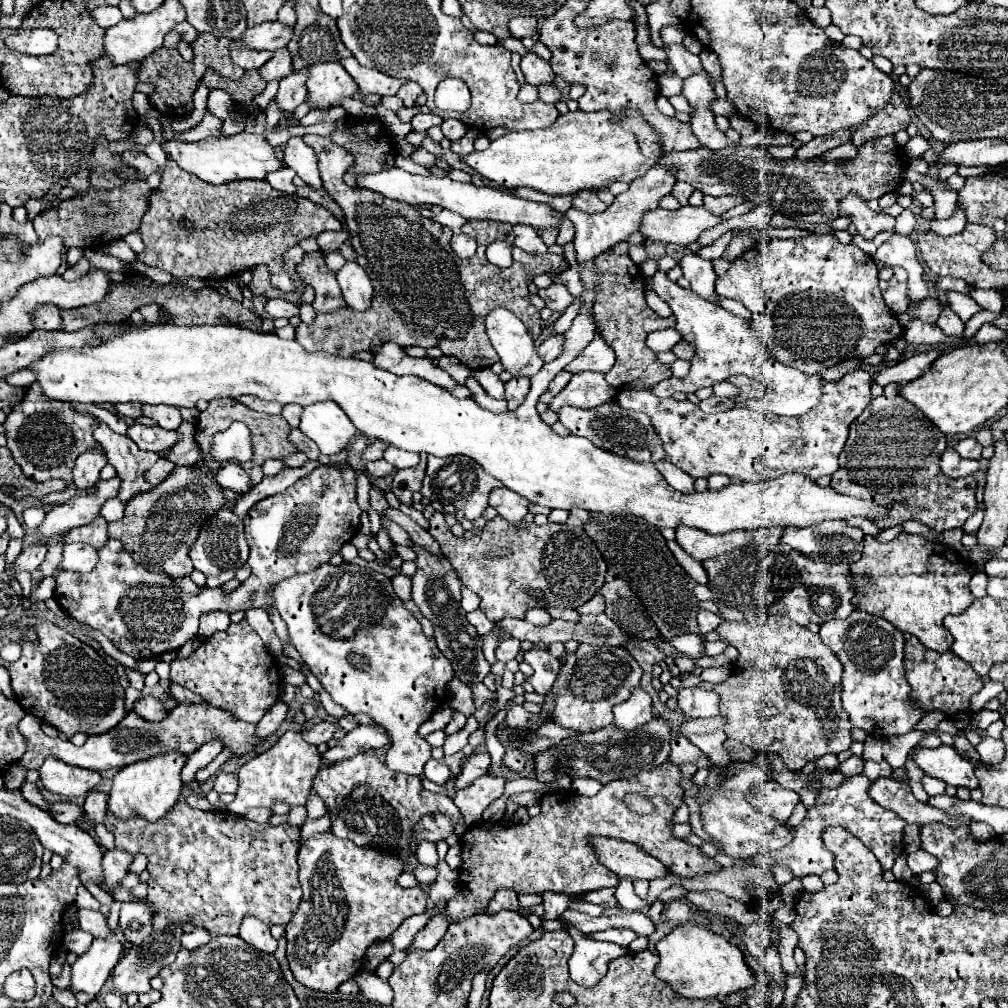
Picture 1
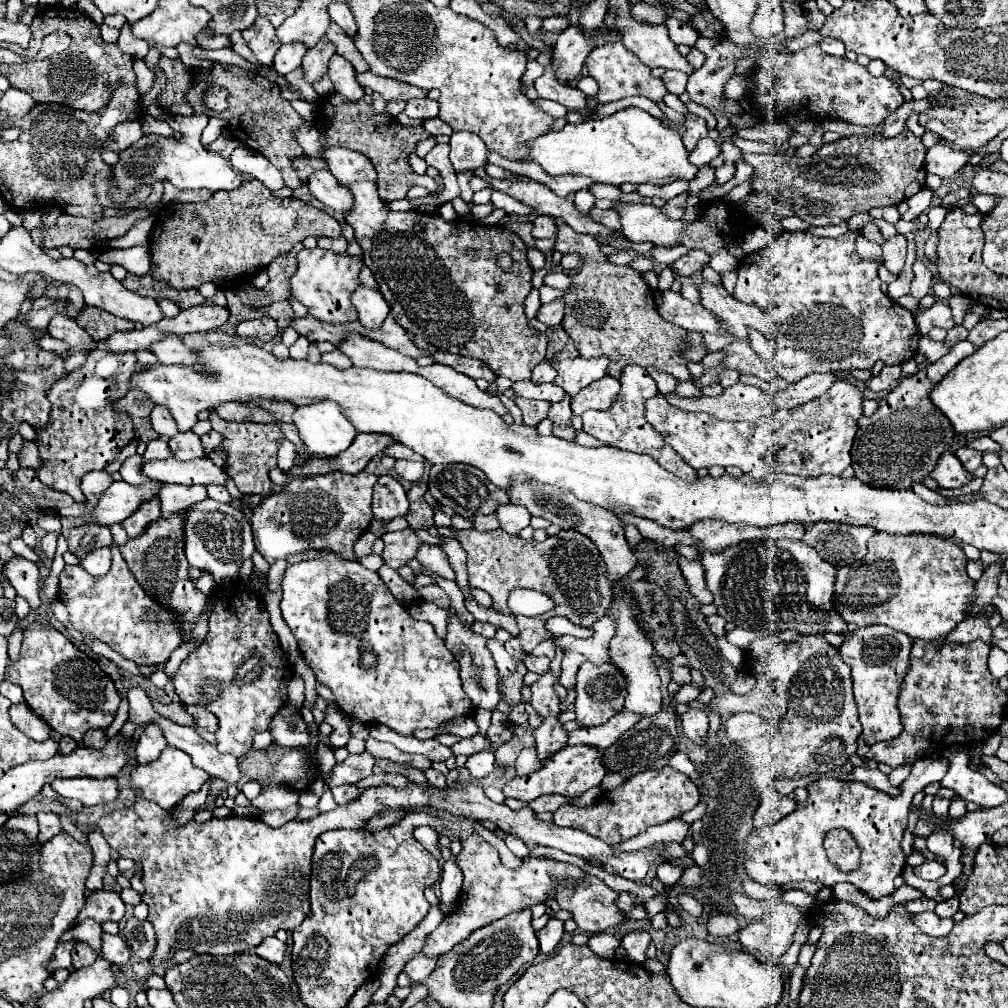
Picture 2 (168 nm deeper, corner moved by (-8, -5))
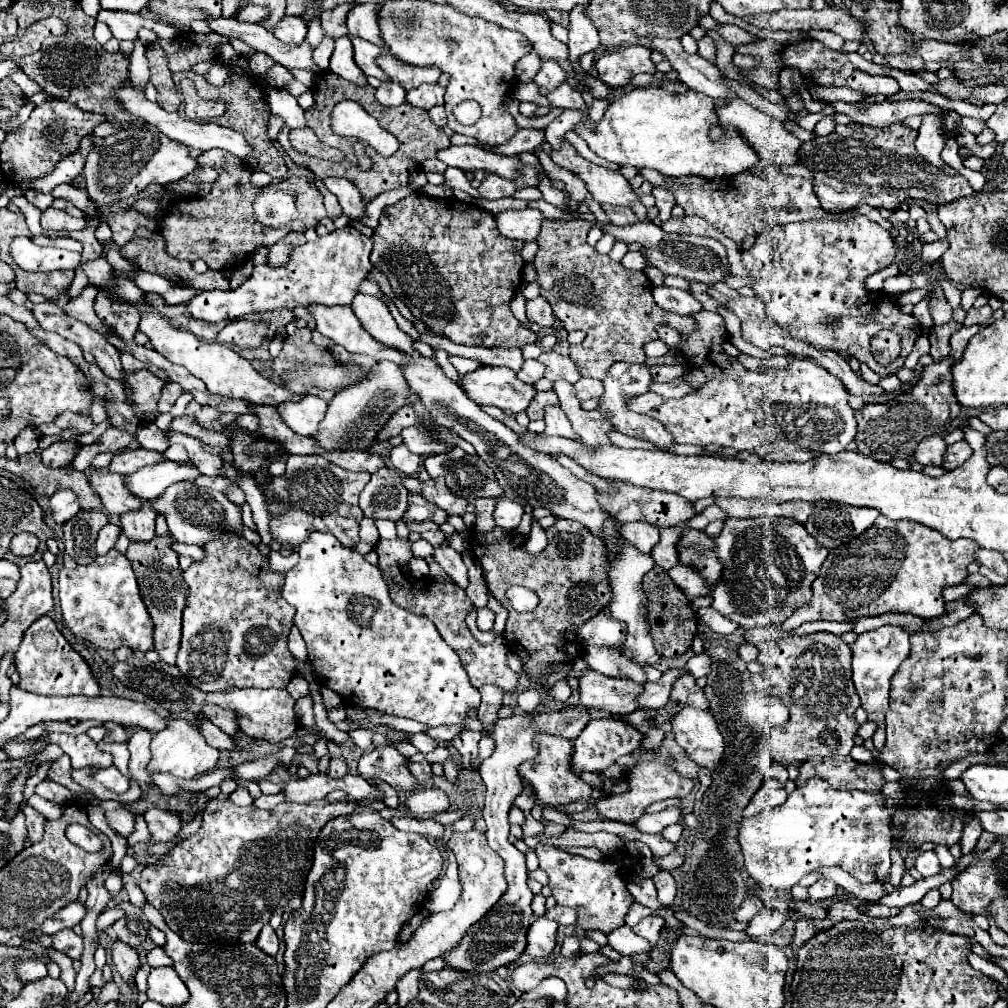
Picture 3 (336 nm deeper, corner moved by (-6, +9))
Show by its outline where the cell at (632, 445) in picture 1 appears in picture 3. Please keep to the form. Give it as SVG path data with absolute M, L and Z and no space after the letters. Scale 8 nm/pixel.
M616 362L610 366L606 380L604 380L604 394L602 394L602 402L600 402L600 412L606 414L606 418L614 424L614 428L622 434L634 436L634 438L644 438L650 440L652 444L660 446L660 448L668 448L672 446L672 436L666 432L666 428L662 428L662 424L658 424L656 420L650 420L648 416L642 414L634 414L626 408L626 400L644 394L648 390L648 386L652 384L652 376L646 364L626 364L626 362Z

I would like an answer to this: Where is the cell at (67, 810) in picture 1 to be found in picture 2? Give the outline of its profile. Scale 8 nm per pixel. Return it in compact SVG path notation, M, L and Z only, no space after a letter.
M40 812L40 814L36 814L36 818L38 818L38 824L40 824L40 842L46 842L46 840L50 840L56 834L62 832L58 814L54 814L54 812Z

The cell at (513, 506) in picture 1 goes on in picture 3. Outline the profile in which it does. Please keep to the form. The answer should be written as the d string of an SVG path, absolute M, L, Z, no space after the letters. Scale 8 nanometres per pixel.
M500 496L494 510L494 522L504 532L514 532L522 520L522 514L524 514L524 508L518 502Z

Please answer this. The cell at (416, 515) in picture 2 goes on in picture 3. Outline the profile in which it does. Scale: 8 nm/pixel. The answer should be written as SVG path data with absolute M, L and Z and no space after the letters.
M410 494L408 496L408 510L404 514L404 522L432 520L436 524L444 524L446 518L448 518L448 514L444 510L440 510L434 504L426 502L422 496L418 496L418 494Z

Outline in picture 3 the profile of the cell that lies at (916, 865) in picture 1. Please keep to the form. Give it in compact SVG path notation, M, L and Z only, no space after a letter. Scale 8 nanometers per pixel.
M930 850L930 852L924 852L924 854L920 854L920 856L916 858L916 870L918 870L924 878L928 878L928 876L938 874L938 872L942 870L942 866L940 866L940 862L938 862L938 856Z

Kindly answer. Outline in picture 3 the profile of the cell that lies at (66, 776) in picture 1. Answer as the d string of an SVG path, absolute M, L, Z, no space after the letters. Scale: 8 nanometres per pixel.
M110 766L110 768L102 768L98 772L94 772L94 778L98 782L102 782L108 790L116 792L116 794L122 794L130 788L130 778L126 778L118 768Z

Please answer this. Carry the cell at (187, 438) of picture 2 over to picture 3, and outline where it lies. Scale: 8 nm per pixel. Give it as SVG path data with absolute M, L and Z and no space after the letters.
M170 434L168 440L170 440L170 444L184 444L186 446L188 458L196 464L196 468L200 470L202 476L226 476L224 462L218 456L208 454L202 448L202 440L186 436L186 434Z

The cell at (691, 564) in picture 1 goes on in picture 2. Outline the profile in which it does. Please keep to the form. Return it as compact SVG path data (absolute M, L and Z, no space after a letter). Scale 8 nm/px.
M686 556L678 558L682 574L688 582L688 586L692 588L694 596L700 600L700 604L710 604L712 602L712 592L706 586L706 578L704 578L704 568L700 566L698 560L688 560Z

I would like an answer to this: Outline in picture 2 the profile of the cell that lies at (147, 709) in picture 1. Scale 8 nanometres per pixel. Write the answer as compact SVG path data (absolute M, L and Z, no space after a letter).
M148 724L140 738L138 738L138 744L136 744L136 760L138 764L144 764L144 762L152 762L160 756L160 752L166 748L166 738L160 730L160 726L156 724Z

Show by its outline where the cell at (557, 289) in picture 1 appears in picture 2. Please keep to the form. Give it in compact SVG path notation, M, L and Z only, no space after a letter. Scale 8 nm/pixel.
M556 298L550 304L542 304L542 308L538 310L538 320L544 322L546 326L556 326L564 320L564 310L566 310L566 302L564 298Z

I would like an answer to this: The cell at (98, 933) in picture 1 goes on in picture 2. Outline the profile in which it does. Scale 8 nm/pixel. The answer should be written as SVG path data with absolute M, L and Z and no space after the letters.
M102 934L102 954L104 958L108 958L112 964L128 964L130 960L130 950L126 946L126 942L120 936L114 934Z

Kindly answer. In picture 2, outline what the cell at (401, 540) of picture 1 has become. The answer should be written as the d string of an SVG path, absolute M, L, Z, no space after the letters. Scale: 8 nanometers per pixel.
M432 544L420 546L418 552L416 552L416 560L422 562L422 566L434 570L436 574L440 574L440 576L444 576L444 578L448 578L448 580L454 580L454 578L456 578L456 576L454 576L454 570L450 568L448 558L446 558L446 554L440 550L440 546L432 546Z

